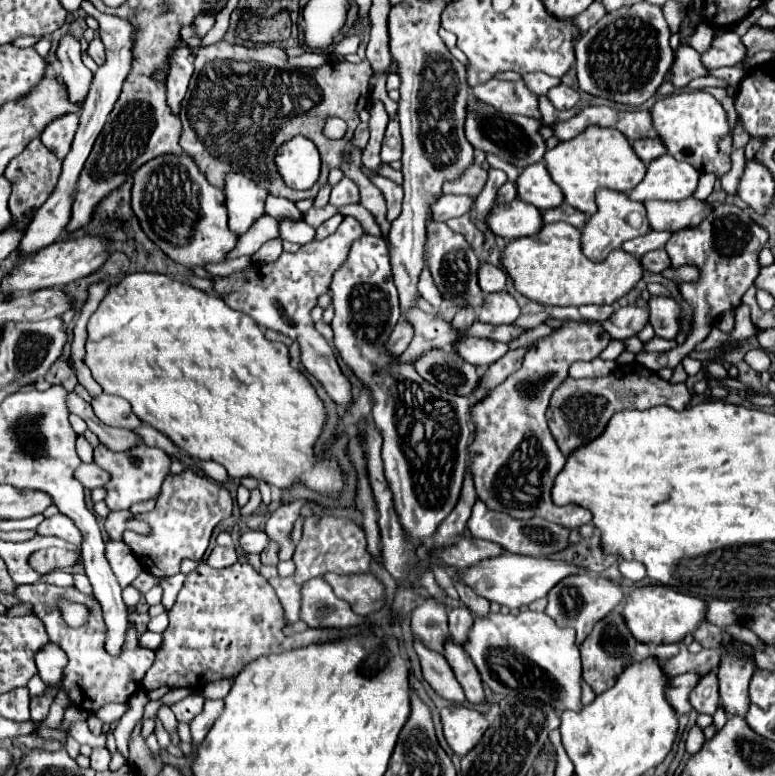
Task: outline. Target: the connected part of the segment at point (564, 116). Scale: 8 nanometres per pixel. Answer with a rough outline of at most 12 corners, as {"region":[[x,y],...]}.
{"region":[[539,95],[539,113],[543,125],[571,119],[577,107],[571,111],[557,111],[549,103],[547,95]]}

